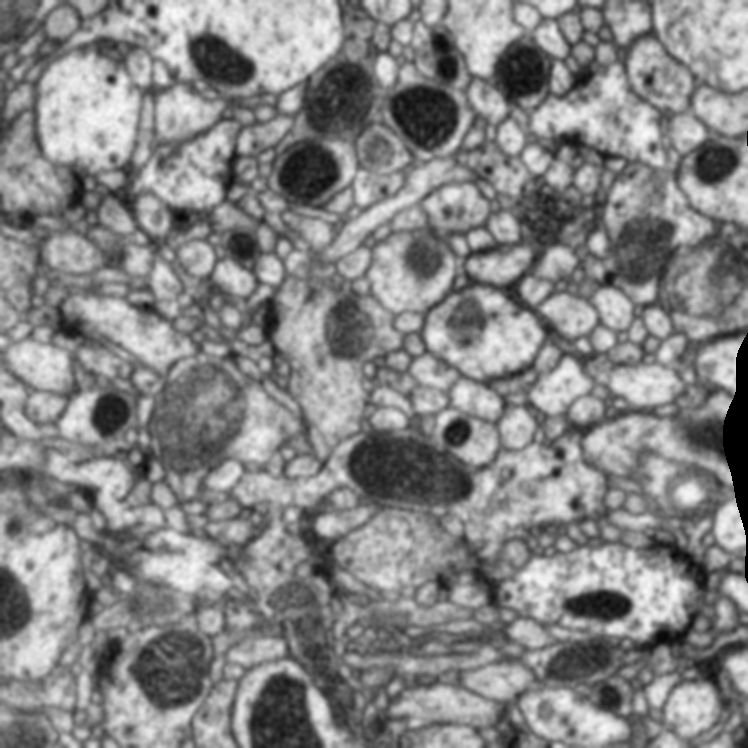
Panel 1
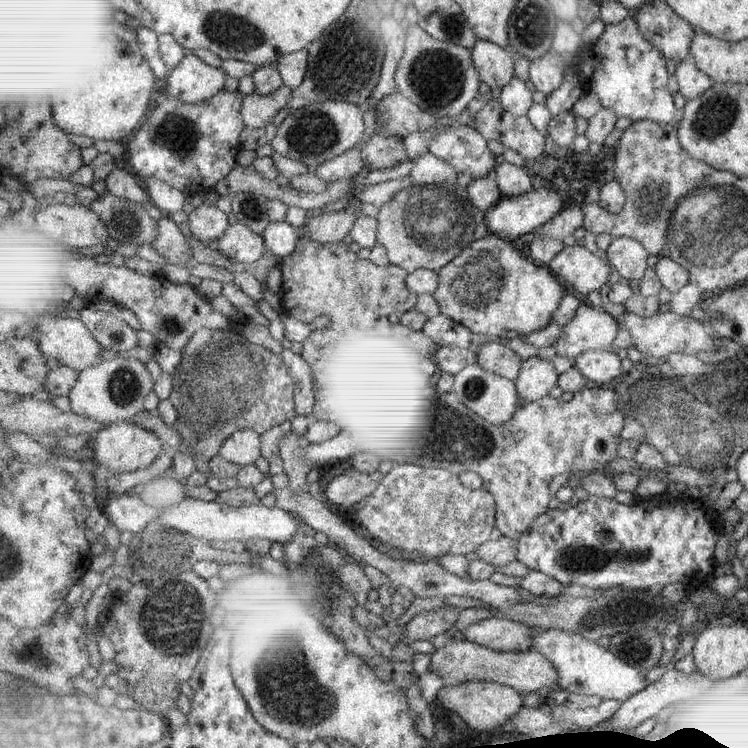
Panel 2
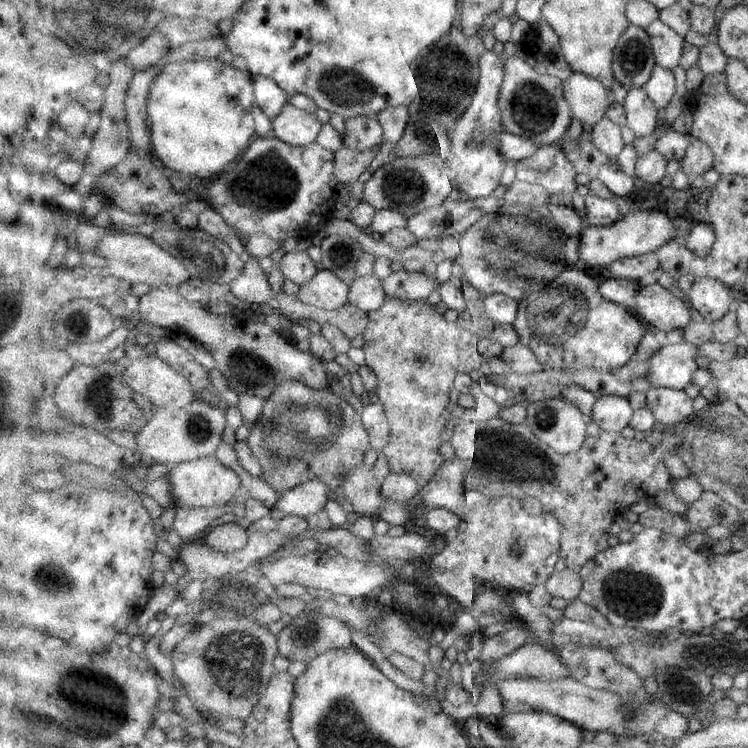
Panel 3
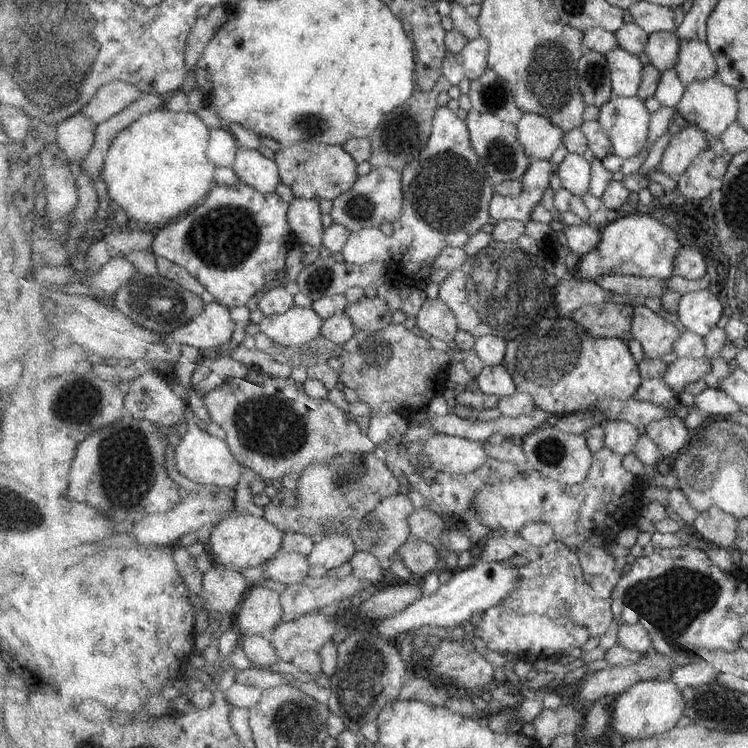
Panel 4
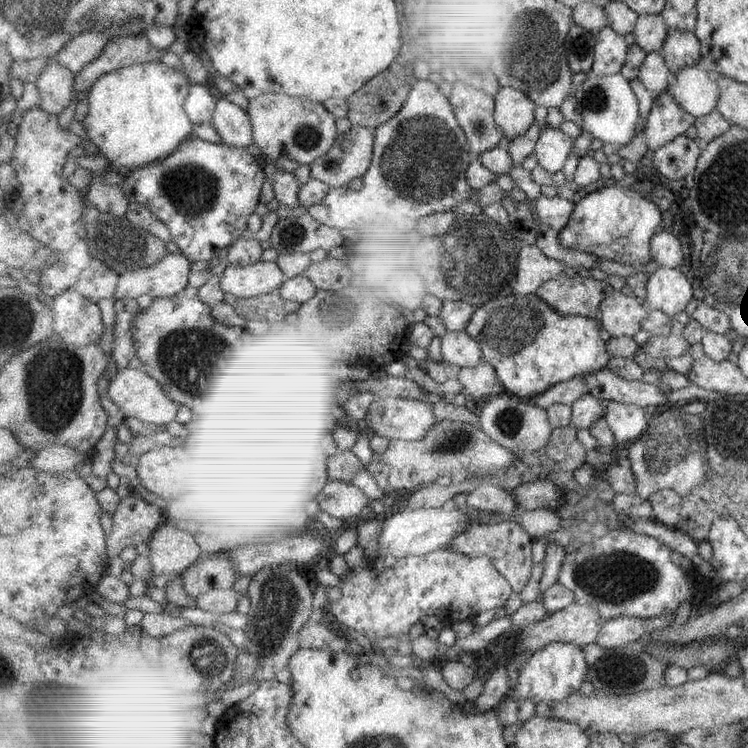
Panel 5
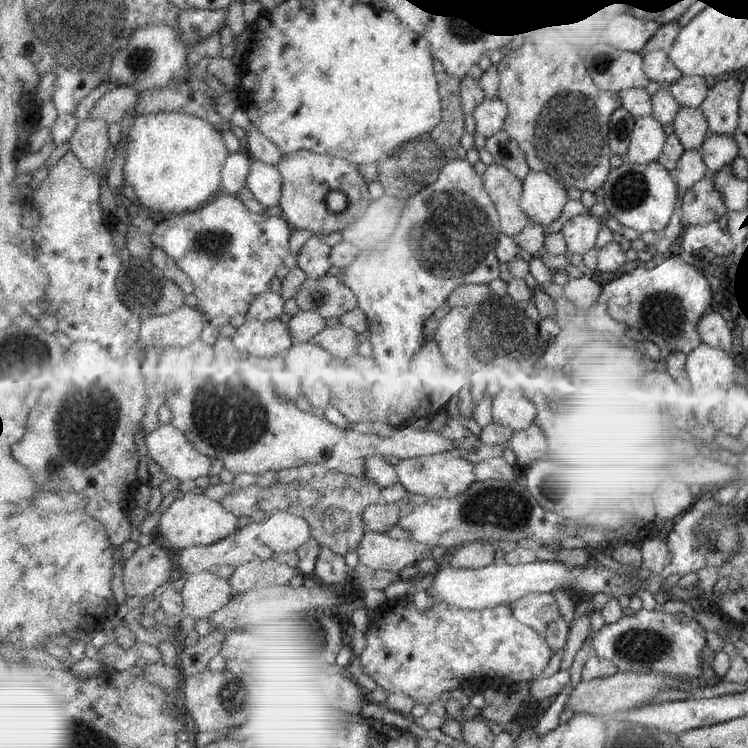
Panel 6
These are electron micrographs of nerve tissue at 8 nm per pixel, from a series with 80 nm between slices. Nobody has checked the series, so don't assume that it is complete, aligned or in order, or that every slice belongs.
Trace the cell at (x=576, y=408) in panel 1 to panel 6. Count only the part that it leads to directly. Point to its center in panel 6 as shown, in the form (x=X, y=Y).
(x=674, y=501)

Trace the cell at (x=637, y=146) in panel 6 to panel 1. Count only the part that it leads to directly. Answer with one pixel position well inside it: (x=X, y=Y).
(x=550, y=38)

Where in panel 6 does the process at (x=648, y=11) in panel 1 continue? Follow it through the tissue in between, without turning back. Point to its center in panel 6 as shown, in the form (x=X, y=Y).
(x=719, y=151)

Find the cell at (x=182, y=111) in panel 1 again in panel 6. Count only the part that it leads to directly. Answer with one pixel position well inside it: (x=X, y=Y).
(x=266, y=182)

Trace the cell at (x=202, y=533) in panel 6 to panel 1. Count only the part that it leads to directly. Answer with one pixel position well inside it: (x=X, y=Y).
(x=106, y=481)

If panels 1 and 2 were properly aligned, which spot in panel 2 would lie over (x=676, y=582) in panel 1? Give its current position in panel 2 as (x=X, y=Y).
(x=697, y=531)

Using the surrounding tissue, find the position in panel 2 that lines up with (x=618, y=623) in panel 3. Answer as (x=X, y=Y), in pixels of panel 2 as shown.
(x=562, y=587)

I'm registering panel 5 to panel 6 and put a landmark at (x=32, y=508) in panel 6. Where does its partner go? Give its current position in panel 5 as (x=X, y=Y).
(x=9, y=468)

